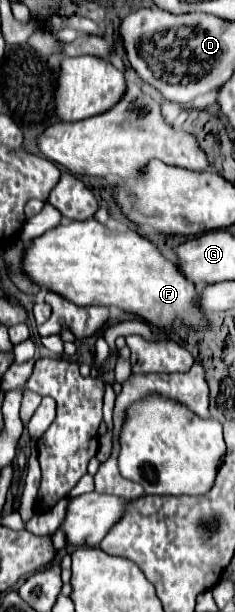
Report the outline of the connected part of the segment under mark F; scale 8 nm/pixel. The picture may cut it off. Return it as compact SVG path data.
M95 219L65 221L35 237L23 251L23 273L39 287L53 291L75 305L105 305L135 313L159 327L171 325L177 315L195 329L207 325L197 305L197 289L187 281L175 263L167 261L159 249L135 231L119 233Z

